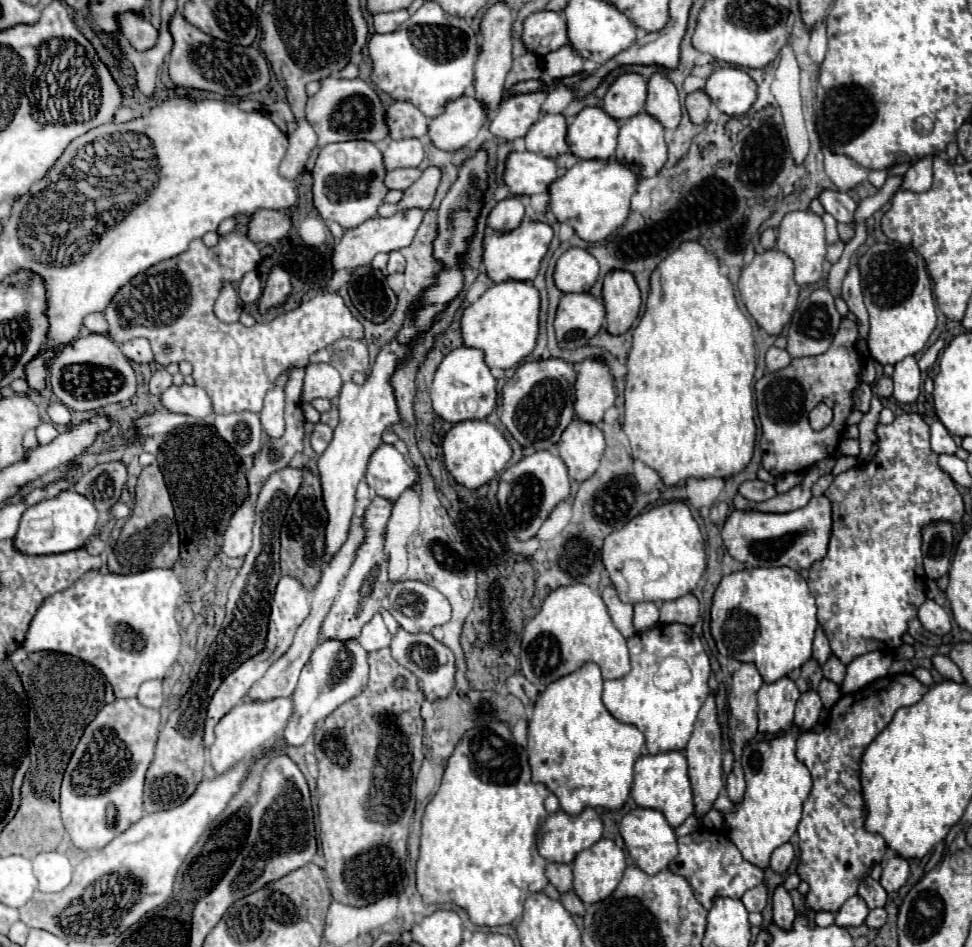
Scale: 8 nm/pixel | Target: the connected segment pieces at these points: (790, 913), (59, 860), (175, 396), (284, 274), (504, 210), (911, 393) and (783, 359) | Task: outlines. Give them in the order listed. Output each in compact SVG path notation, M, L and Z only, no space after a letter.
M778 887L774 891L774 923L780 929L790 931L794 919L796 919L796 909L794 909L792 897L788 895L788 891L784 887Z
M50 851L50 853L40 853L38 857L26 857L34 860L34 875L40 883L40 891L44 893L56 893L68 887L70 877L72 877L72 863L64 853Z
M172 385L168 391L162 393L160 401L168 411L190 415L196 419L202 419L202 417L208 417L214 413L212 399L208 399L208 393L200 391L200 387L196 387L196 385L194 387L190 387L190 385L174 387Z
M278 263L272 267L270 275L268 275L268 281L266 281L266 287L264 287L264 293L258 301L258 307L262 313L268 313L270 309L276 309L276 307L282 307L286 305L288 297L292 293L292 281L290 281L290 275L288 271Z
M508 197L500 201L488 215L488 227L494 231L512 231L524 219L524 205L518 197Z
M916 357L902 359L894 365L894 399L898 403L916 403L922 387L922 375L916 363Z
M770 347L766 353L766 367L770 371L780 371L784 367L790 365L790 355L786 349L778 349L778 347Z

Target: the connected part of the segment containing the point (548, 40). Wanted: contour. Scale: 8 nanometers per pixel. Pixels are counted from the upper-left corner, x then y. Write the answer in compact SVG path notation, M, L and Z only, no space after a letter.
M538 11L524 21L522 41L528 51L536 55L548 55L570 43L566 31L566 19L556 11Z

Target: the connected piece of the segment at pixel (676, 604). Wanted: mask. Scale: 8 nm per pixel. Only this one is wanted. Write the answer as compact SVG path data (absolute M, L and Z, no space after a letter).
M684 595L674 601L666 601L660 605L660 621L662 623L680 623L692 627L698 621L698 599L694 595Z

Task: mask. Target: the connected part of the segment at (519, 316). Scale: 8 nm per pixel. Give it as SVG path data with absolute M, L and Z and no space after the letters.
M504 281L492 285L462 315L462 337L466 347L482 349L488 367L516 367L536 347L540 329L540 293L526 281Z

